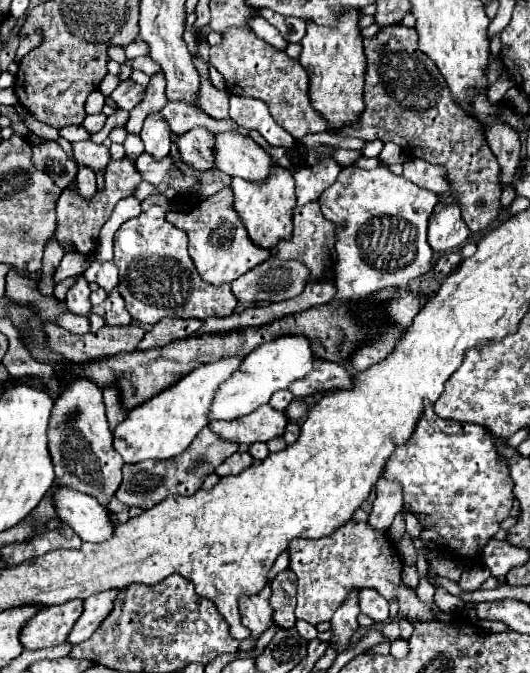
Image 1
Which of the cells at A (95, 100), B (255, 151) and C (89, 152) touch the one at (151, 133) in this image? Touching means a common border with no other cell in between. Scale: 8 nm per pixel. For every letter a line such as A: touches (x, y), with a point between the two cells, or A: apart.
A: apart
B: apart
C: apart

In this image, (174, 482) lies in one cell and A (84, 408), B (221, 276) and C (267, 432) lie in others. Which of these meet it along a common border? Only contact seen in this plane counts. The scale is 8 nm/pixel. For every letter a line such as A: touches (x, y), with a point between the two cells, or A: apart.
A: touches (120, 482)
B: apart
C: touches (220, 436)

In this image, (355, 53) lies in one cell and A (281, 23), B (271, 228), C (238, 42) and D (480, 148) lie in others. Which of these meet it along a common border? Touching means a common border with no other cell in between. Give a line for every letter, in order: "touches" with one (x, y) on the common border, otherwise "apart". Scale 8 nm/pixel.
A: touches (306, 31)
B: apart
C: touches (308, 94)
D: touches (363, 89)

